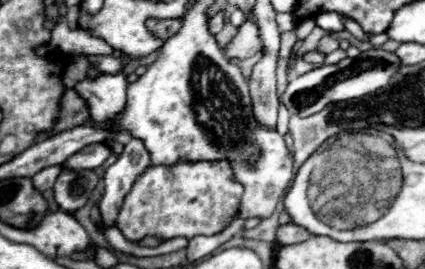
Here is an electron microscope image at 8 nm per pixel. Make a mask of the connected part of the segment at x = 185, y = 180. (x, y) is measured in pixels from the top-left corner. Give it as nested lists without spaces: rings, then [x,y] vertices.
[[[178,161],[176,165],[150,165],[126,195],[116,217],[116,227],[128,241],[144,237],[186,237],[214,235],[228,227],[240,211],[244,187],[234,179],[232,163],[220,161]]]

